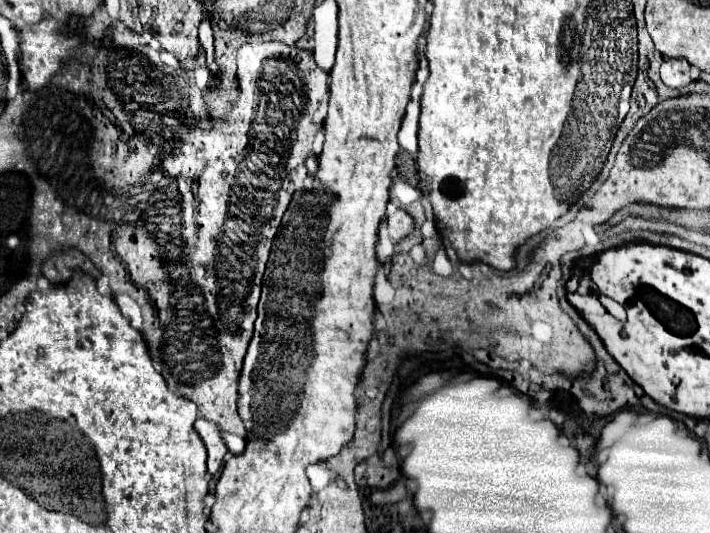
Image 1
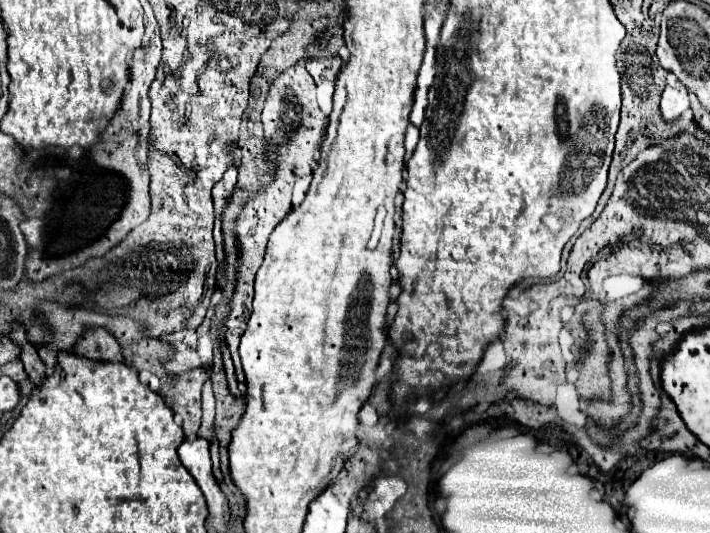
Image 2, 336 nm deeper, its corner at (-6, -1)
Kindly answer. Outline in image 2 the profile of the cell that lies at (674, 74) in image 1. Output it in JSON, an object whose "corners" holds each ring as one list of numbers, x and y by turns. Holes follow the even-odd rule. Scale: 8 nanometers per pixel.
{"corners":[[677,81,675,87,665,87,661,95,661,115,665,121,679,119,689,109,689,93,687,89]]}

